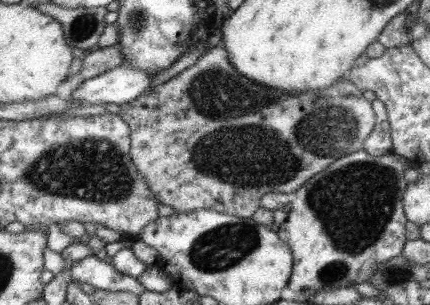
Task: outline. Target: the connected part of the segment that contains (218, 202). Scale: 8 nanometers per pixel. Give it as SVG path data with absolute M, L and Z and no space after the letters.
M217 45L179 75L147 90L137 100L119 105L119 115L130 124L134 164L160 203L183 213L211 209L252 218L262 207L263 195L271 192L293 194L334 161L365 149L365 141L377 125L377 114L372 102L364 98L347 77L330 88L285 95L275 88L265 89L239 74L230 61L229 50Z

